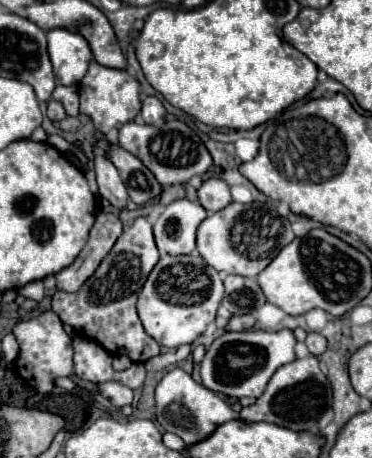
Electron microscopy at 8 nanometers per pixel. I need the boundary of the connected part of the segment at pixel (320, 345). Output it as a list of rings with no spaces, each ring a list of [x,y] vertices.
[[[308,333],[304,343],[306,343],[310,355],[314,355],[314,357],[318,357],[318,355],[322,355],[326,351],[326,339],[320,333]]]

